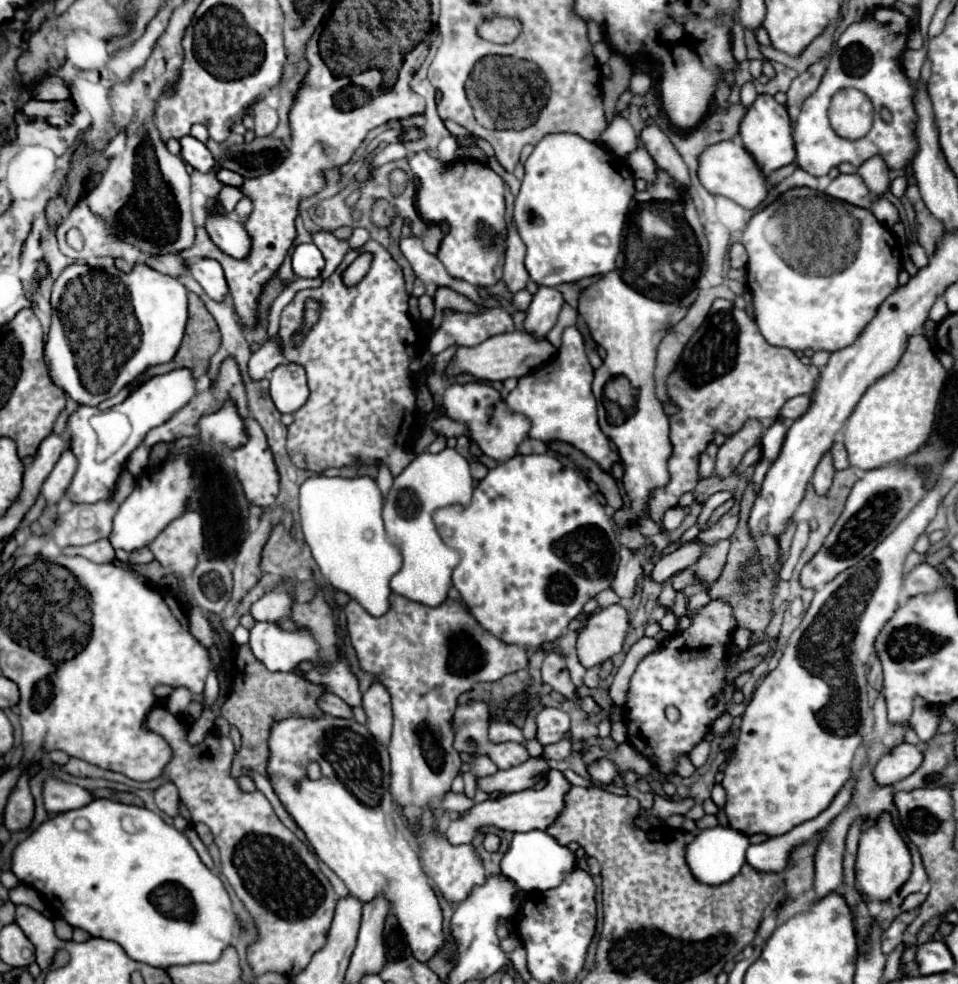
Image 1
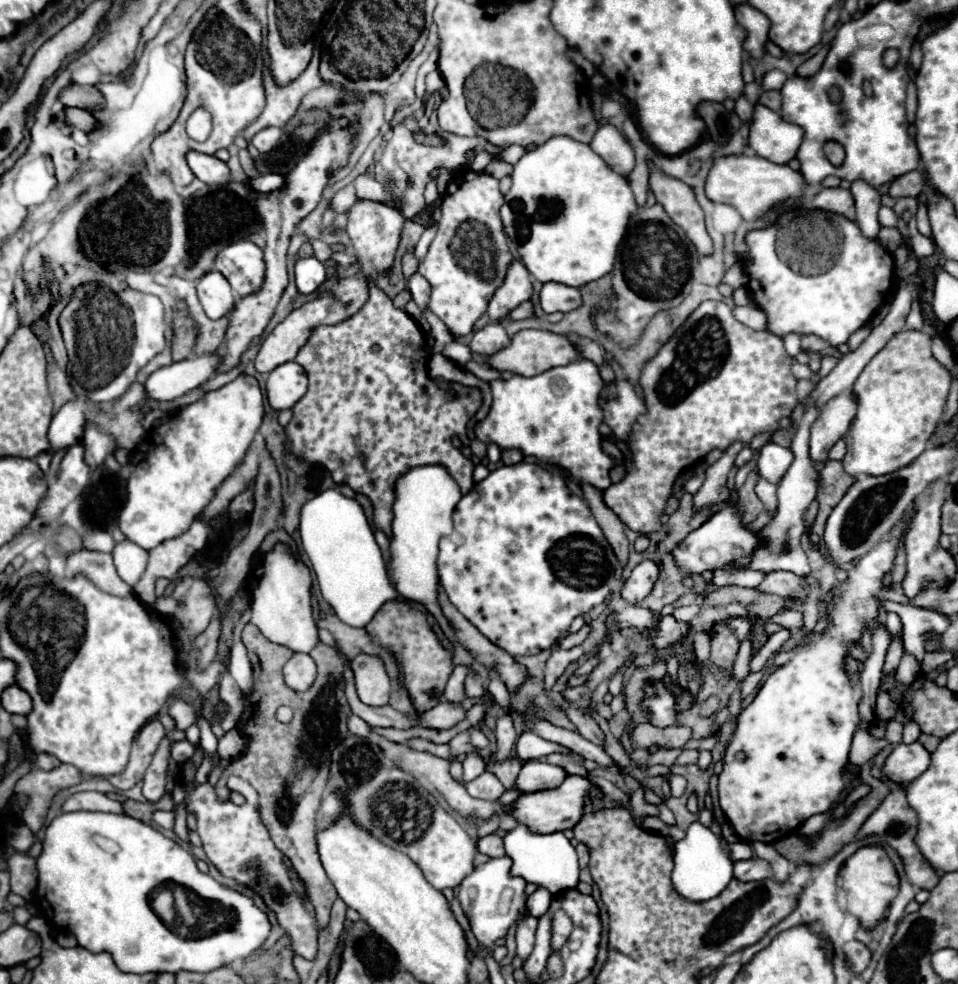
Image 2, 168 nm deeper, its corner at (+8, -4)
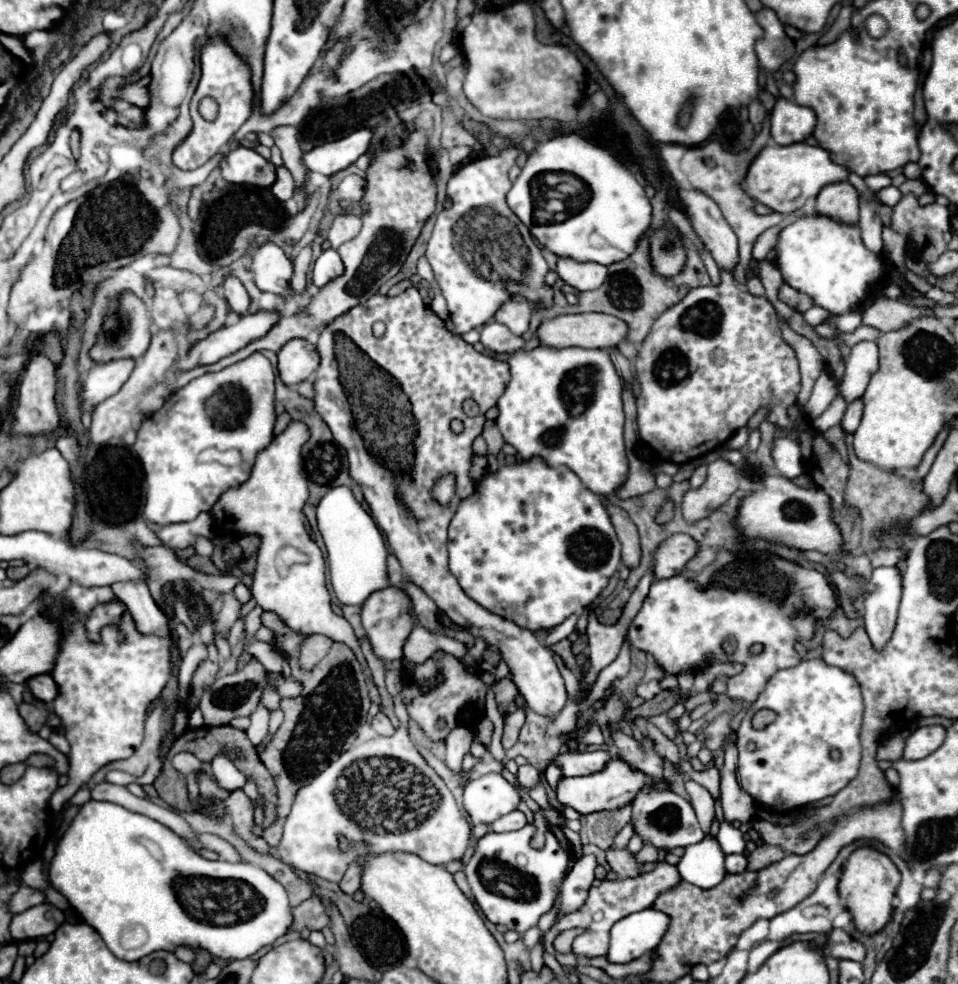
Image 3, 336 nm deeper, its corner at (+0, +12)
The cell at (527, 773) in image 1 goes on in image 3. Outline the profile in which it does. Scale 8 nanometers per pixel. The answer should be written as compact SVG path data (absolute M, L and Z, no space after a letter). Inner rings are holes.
M596 750L596 752L560 752L554 756L552 764L556 764L562 770L562 776L584 776L598 772L604 768L608 760L612 760L614 754Z

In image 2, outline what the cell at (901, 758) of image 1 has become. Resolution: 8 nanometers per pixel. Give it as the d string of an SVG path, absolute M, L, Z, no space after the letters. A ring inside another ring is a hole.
M920 742L898 744L888 756L882 774L904 786L912 782L916 776L924 774L928 766L930 766L930 754Z

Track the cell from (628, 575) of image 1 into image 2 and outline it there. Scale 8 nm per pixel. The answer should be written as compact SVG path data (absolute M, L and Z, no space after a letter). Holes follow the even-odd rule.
M644 560L640 562L634 570L632 576L624 582L622 588L622 598L636 604L642 602L654 588L654 582L658 580L660 574L660 564L654 560Z

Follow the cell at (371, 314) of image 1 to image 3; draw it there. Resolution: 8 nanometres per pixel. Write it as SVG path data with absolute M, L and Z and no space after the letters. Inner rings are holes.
M408 288L398 296L376 294L368 302L358 304L344 316L332 320L328 328L322 330L316 348L320 354L320 368L314 374L314 408L328 424L333 441L346 451L350 478L360 484L364 498L370 504L370 514L380 530L386 534L388 544L394 556L400 560L404 574L410 582L420 586L456 626L462 626L474 638L482 638L490 650L500 654L500 658L508 664L512 672L512 682L524 696L528 708L544 716L556 716L564 708L568 696L550 648L546 648L534 632L524 630L514 622L488 612L470 596L466 596L458 580L448 570L446 528L456 512L458 502L468 498L476 490L476 484L472 484L472 476L468 476L474 452L472 442L478 434L482 434L484 412L496 406L510 380L508 364L492 356L480 354L462 338L452 336L446 330L444 320L440 320L422 302L422 296L416 288ZM378 320L386 324L386 334L380 340L372 334L372 324ZM336 334L352 338L362 352L374 358L374 362L400 384L412 404L412 416L418 434L414 440L414 466L404 476L384 458L372 456L362 436L354 428L352 410L340 384L338 362L334 356ZM468 398L472 398L480 406L480 416L468 418L464 414L462 404ZM454 418L460 418L464 422L464 430L460 434L450 430L450 422ZM448 472L456 474L456 496L452 498L450 506L444 508L430 498L430 488L436 478Z

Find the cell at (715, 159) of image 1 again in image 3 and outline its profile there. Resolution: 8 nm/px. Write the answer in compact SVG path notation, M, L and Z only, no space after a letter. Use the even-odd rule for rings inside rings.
M804 142L790 146L768 144L750 162L748 176L744 176L744 184L740 186L744 188L744 192L748 192L748 196L768 206L770 210L792 214L800 210L808 198L816 196L826 184L842 182L846 178L848 178L848 170L844 166L834 164L830 160L830 154L820 146L808 146Z

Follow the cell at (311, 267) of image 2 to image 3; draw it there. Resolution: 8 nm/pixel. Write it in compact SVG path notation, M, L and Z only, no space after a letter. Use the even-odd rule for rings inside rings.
M324 250L320 256L318 256L318 260L316 260L316 264L314 264L314 270L312 270L312 280L314 280L314 284L320 288L320 286L324 286L326 282L330 282L332 278L336 278L336 276L340 276L344 272L344 266L342 266L342 260L340 260L340 256L338 256L338 252L336 250Z

